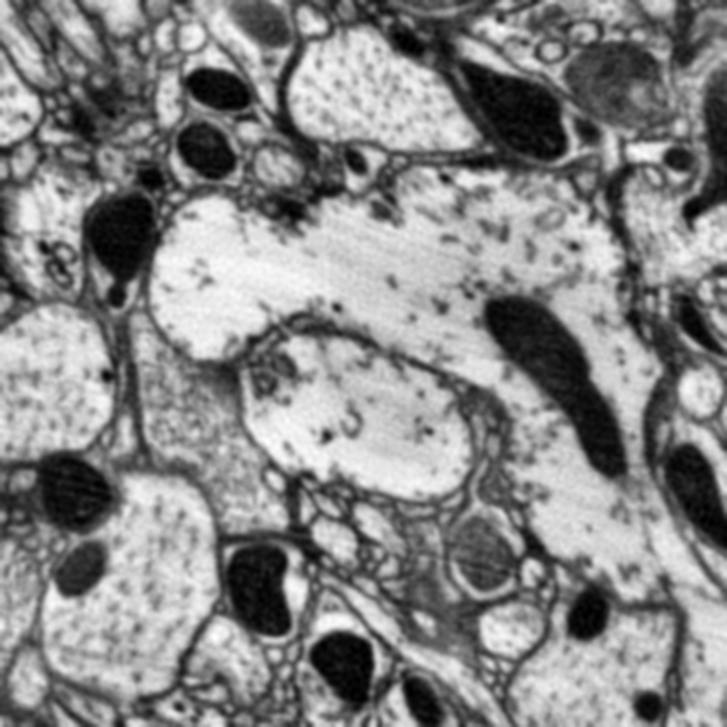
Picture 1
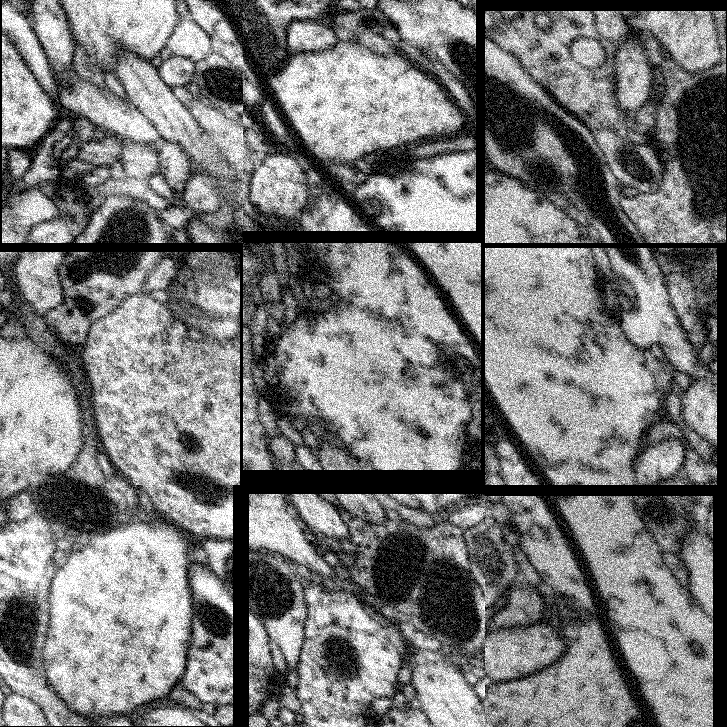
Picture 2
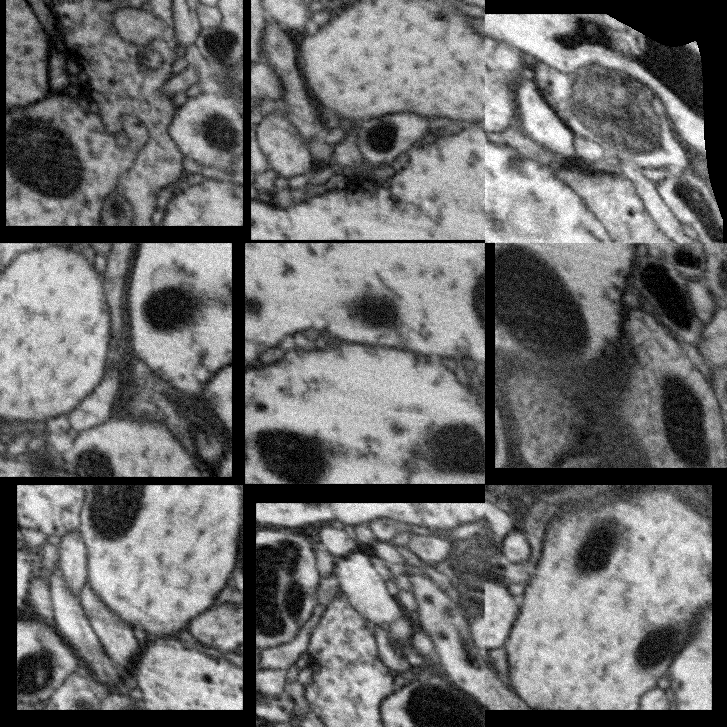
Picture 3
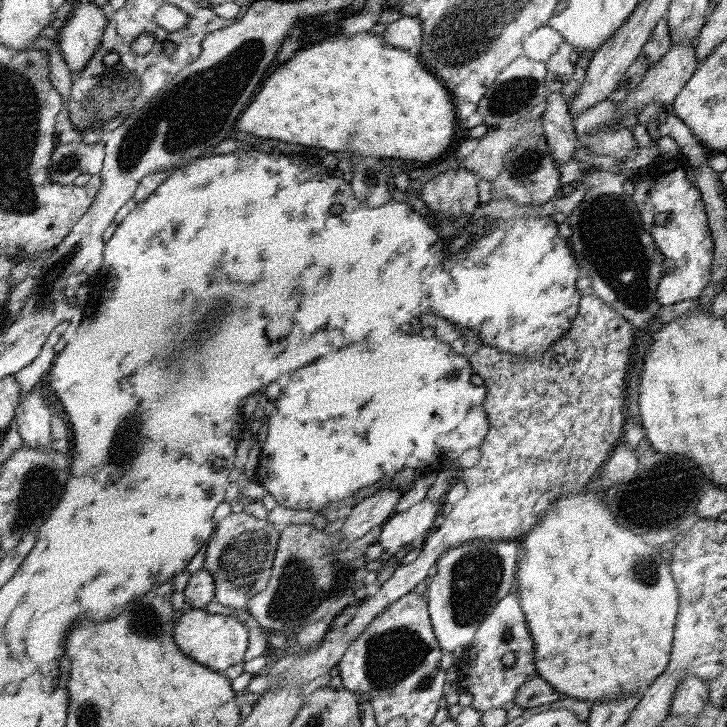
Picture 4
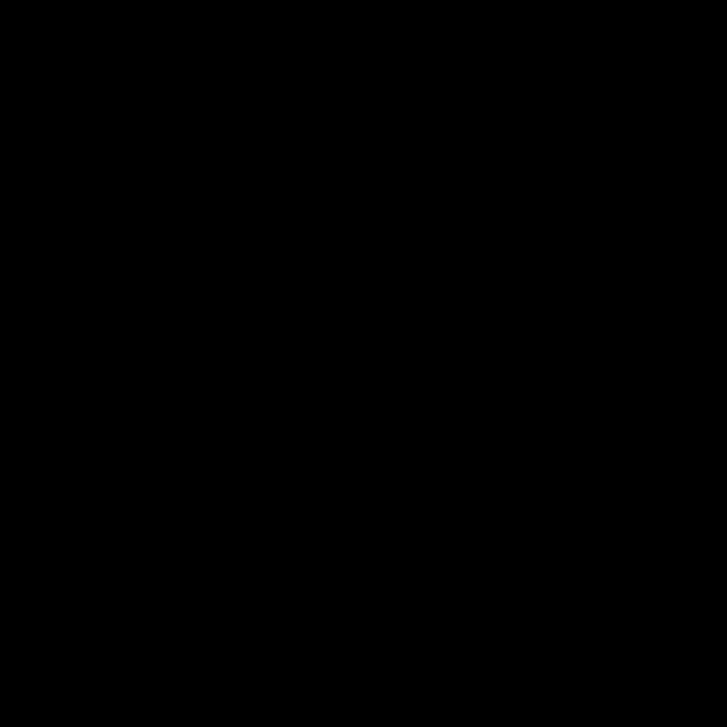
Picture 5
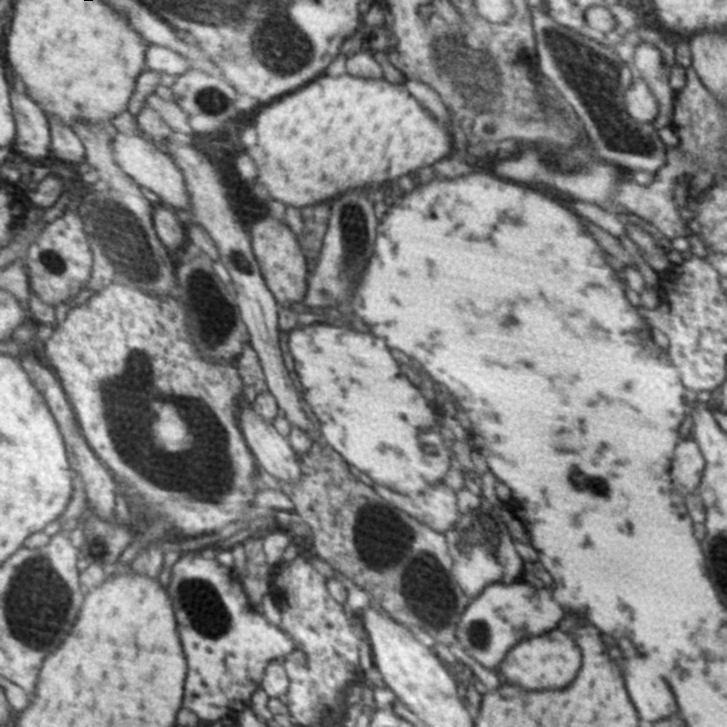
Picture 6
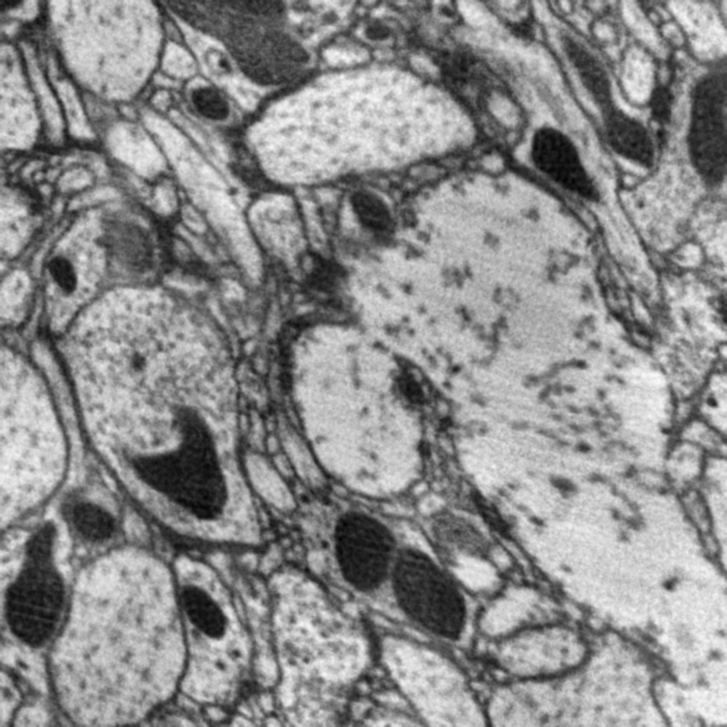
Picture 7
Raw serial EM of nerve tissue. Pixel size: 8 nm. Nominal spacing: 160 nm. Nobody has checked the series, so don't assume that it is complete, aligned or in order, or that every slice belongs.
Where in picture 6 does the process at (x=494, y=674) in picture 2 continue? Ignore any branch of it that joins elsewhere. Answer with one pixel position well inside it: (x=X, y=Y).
(x=553, y=661)

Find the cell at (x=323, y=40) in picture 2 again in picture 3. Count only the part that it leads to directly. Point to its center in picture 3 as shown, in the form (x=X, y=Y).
(x=290, y=11)

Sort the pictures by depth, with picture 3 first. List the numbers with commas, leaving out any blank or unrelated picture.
3, 1, 4, 2, 7, 6

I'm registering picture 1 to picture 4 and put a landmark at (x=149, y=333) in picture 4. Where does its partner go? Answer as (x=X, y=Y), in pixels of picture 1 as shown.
(x=582, y=339)

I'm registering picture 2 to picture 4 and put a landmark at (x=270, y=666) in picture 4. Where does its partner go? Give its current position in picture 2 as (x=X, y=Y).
(x=467, y=671)

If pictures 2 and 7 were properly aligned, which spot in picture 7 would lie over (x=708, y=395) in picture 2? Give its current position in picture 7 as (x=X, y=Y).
(x=726, y=394)

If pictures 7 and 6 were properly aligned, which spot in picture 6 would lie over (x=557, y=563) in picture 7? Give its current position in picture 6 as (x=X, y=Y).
(x=556, y=560)

